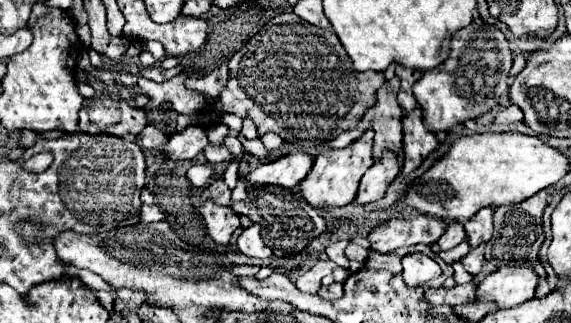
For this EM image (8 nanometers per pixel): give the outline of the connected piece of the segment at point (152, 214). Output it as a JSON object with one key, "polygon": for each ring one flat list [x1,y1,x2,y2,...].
{"polygon":[[142,204,140,220,142,222,160,222,160,220,164,220,164,212,158,206,146,206,146,204]]}

